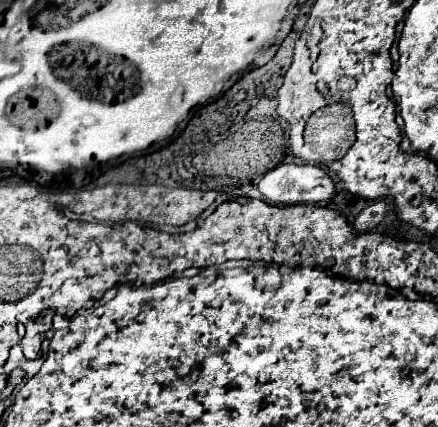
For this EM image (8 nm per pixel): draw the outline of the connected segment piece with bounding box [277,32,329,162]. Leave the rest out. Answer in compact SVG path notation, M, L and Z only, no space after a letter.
M307 32L297 40L295 44L295 56L293 56L293 64L287 70L285 78L283 78L283 86L279 88L279 116L283 116L289 126L291 126L291 150L295 156L299 156L305 162L313 162L313 148L307 148L307 142L303 138L303 130L305 130L305 118L309 118L315 110L319 110L325 105L328 105L327 98L317 90L315 76L312 72L312 61L310 59L310 52L305 46L305 38Z

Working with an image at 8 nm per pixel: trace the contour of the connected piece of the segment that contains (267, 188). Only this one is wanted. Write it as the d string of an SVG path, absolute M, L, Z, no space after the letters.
M281 164L259 182L259 192L269 204L321 204L335 196L329 174L315 164Z

